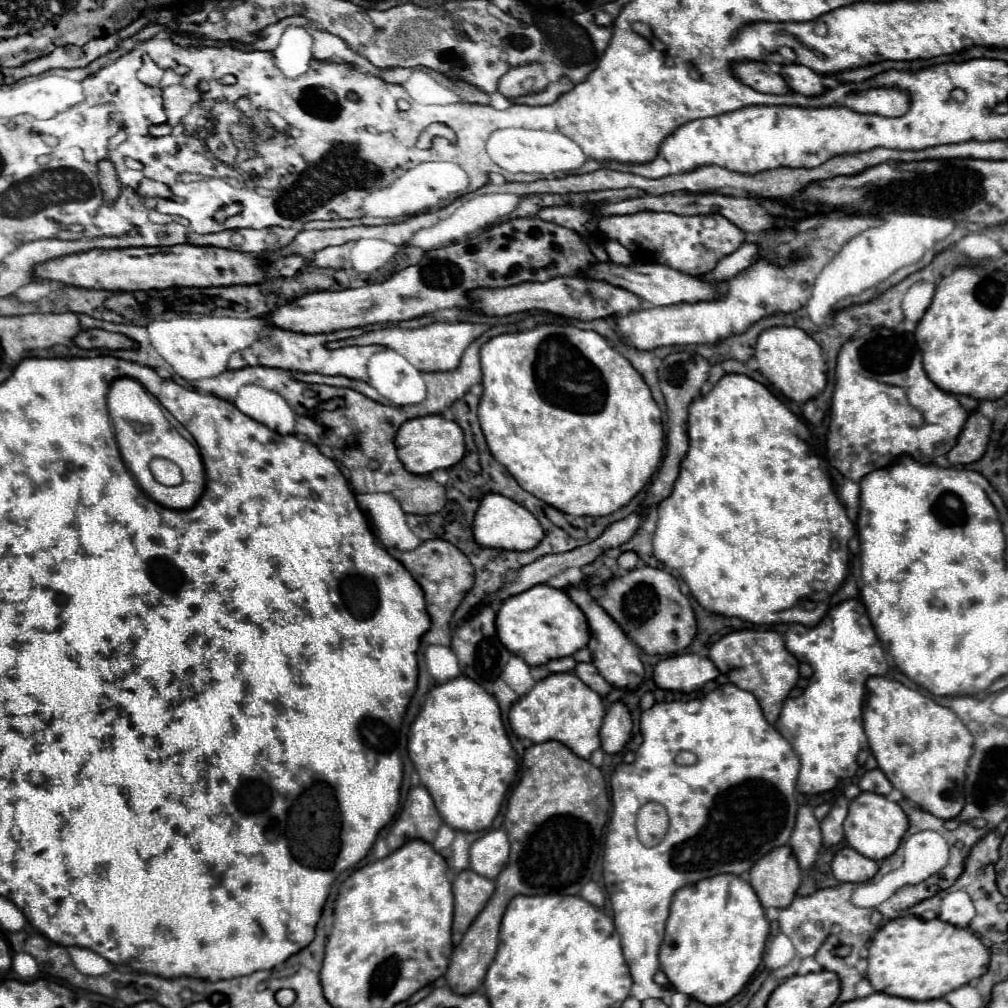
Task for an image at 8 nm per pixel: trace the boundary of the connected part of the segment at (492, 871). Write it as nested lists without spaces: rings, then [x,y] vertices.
[[[489,830],[485,836],[473,842],[469,850],[469,864],[471,868],[485,876],[495,880],[497,874],[505,868],[509,860],[509,838],[505,830]]]

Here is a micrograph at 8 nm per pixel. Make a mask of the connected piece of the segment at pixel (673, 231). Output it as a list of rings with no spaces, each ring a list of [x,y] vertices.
[[[635,212],[635,214],[625,214],[625,216],[609,216],[601,218],[597,224],[597,230],[603,232],[609,240],[617,240],[623,244],[637,262],[655,262],[655,264],[665,264],[673,270],[679,270],[689,276],[699,276],[715,268],[715,264],[723,258],[733,254],[743,242],[745,234],[739,230],[735,224],[731,224],[727,218],[721,218],[721,214],[707,214],[707,216],[679,216],[679,214],[667,214],[667,212]]]

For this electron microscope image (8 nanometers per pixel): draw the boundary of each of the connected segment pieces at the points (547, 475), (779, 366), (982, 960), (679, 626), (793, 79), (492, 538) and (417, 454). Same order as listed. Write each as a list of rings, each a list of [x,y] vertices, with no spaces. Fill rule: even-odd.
[[[537,324],[531,330],[499,334],[499,336],[493,336],[489,342],[485,342],[485,346],[481,346],[481,370],[483,370],[483,382],[481,382],[483,394],[479,400],[477,414],[479,414],[479,422],[483,428],[487,446],[493,458],[509,470],[509,474],[517,480],[517,484],[523,490],[531,492],[545,504],[571,516],[607,516],[623,508],[651,480],[653,472],[659,466],[659,460],[663,458],[663,446],[665,446],[661,410],[655,404],[643,376],[631,366],[631,362],[625,356],[621,356],[615,348],[611,348],[601,334],[593,330],[567,326],[567,324]]]
[[[773,326],[761,332],[755,358],[759,362],[759,372],[779,390],[783,396],[795,402],[807,402],[823,392],[827,382],[827,366],[821,354],[821,346],[801,328],[795,326]]]
[[[903,916],[903,918],[889,920],[885,926],[877,930],[877,934],[869,944],[867,964],[869,966],[865,978],[871,982],[871,986],[877,992],[893,994],[909,1000],[933,1000],[933,998],[943,998],[951,990],[981,978],[981,974],[985,974],[985,970],[989,968],[989,950],[967,928],[957,928],[939,918],[923,920],[917,916]]]
[[[639,566],[629,570],[625,576],[613,578],[607,582],[605,592],[597,596],[597,602],[647,654],[677,654],[683,652],[695,638],[697,624],[689,598],[681,592],[677,578],[659,568]]]
[[[785,64],[781,68],[781,76],[785,78],[785,82],[793,92],[799,92],[803,96],[819,96],[825,92],[823,78],[817,72],[809,70],[807,66]]]
[[[487,494],[481,500],[479,510],[475,514],[475,522],[473,522],[473,532],[475,532],[475,540],[483,546],[517,550],[517,552],[531,550],[543,538],[543,528],[539,526],[537,518],[529,510],[525,510],[523,506],[519,506],[517,502],[513,502],[501,494]]]
[[[429,414],[429,416],[407,420],[397,430],[395,444],[397,444],[399,460],[413,474],[431,474],[433,470],[439,470],[439,468],[451,468],[465,454],[461,426],[455,420],[447,420],[439,414]]]

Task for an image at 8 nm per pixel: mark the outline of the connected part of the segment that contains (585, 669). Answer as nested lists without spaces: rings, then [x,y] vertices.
[[[587,662],[587,664],[577,664],[575,666],[575,674],[589,686],[589,688],[593,688],[597,694],[601,694],[601,696],[607,696],[613,688],[611,688],[611,684],[609,682],[605,682],[605,678],[601,678],[601,674],[597,672],[597,668],[591,664],[591,662]]]

